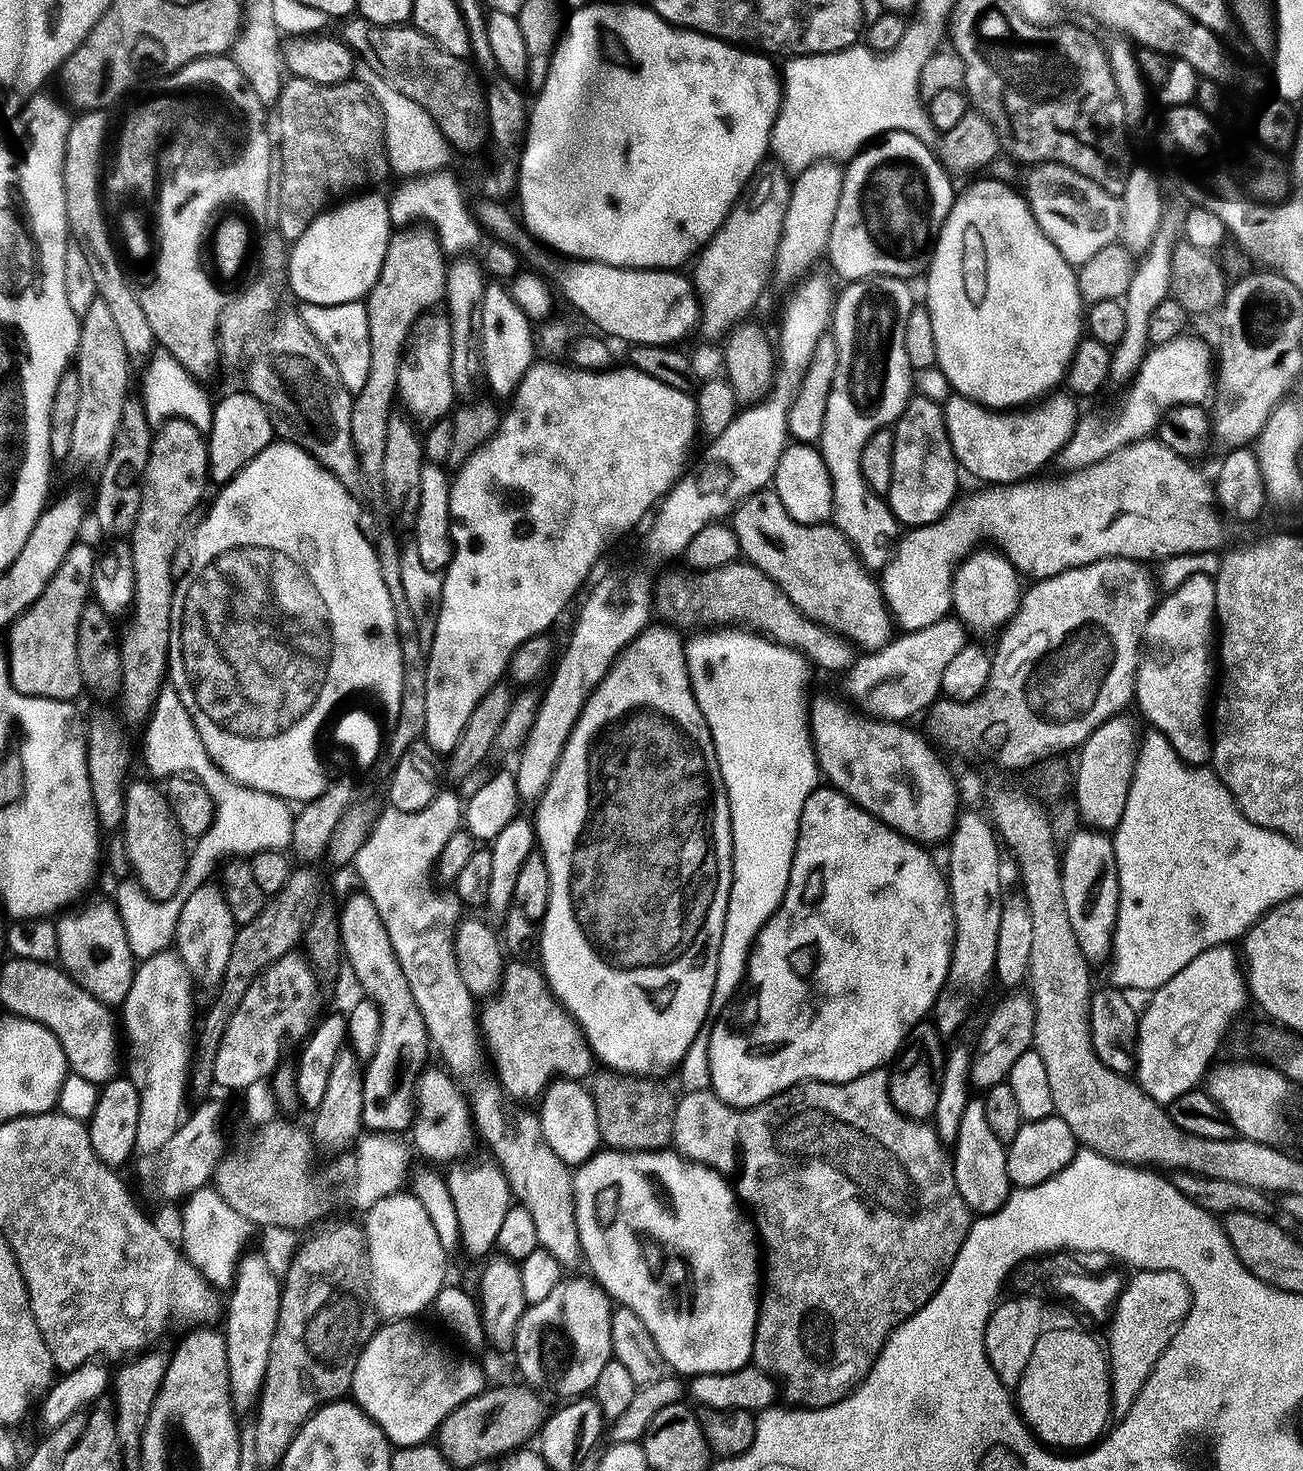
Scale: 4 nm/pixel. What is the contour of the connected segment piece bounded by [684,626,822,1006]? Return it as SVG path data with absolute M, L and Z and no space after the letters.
M736 626L700 630L696 634L684 646L688 677L694 698L712 735L732 823L732 885L722 930L722 946L718 950L716 988L712 992L713 1005L720 1006L730 1003L740 983L745 983L752 943L762 926L778 910L786 894L796 839L800 833L802 806L806 806L806 798L810 798L812 791L821 783L822 773L812 748L810 704L807 699L804 701L810 669L804 654L785 644L775 644L763 634Z

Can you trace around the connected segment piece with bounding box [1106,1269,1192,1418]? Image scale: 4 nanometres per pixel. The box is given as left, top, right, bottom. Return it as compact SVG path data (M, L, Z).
M1139 1269L1131 1273L1130 1280L1126 1280L1116 1300L1116 1307L1110 1314L1110 1330L1108 1342L1106 1340L1106 1353L1110 1370L1110 1394L1112 1396L1111 1411L1122 1418L1129 1412L1130 1406L1137 1400L1146 1378L1157 1364L1158 1358L1165 1352L1166 1346L1172 1341L1174 1334L1180 1328L1181 1322L1188 1316L1192 1307L1192 1292L1188 1283L1176 1271L1146 1271Z

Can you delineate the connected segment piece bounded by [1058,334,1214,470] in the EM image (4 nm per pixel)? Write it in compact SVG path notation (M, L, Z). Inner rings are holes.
M1181 334L1172 341L1149 347L1140 369L1127 385L1128 393L1120 409L1109 420L1099 424L1094 417L1086 415L1077 420L1076 429L1058 455L1058 463L1064 467L1061 469L1085 468L1105 460L1119 448L1125 448L1136 440L1149 439L1169 408L1178 408L1181 404L1200 406L1207 396L1209 399L1214 382L1214 360L1211 355L1208 357L1208 348L1202 341L1188 335Z

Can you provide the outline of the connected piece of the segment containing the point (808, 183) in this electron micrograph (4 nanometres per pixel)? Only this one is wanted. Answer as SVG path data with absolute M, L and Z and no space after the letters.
M820 160L792 180L790 202L786 206L786 218L782 222L782 234L776 251L775 283L792 286L803 280L809 275L811 264L827 249L834 214L838 210L838 198L842 198L843 181L844 168L831 160Z

